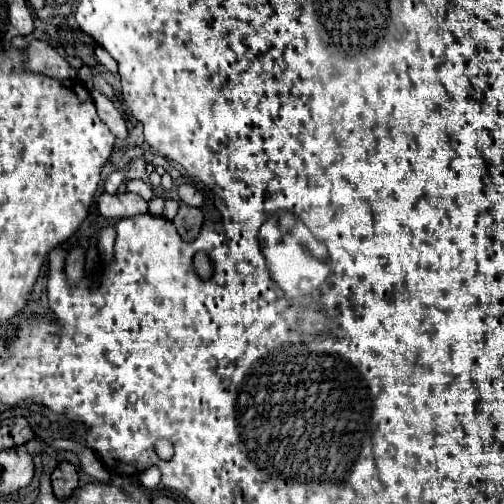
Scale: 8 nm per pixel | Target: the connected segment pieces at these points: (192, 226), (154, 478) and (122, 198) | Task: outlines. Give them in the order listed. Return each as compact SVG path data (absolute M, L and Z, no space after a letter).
M181 204L177 216L173 218L173 224L177 226L177 232L181 234L183 240L191 242L197 238L199 230L201 230L201 224L203 224L203 214L199 208L193 208L193 206L187 206L187 204Z
M155 466L149 468L149 470L145 470L145 472L141 474L141 484L143 484L145 488L149 488L149 490L157 488L159 482L161 482L161 472L159 472L159 468L155 468Z
M101 194L97 198L97 210L105 218L129 218L147 212L147 202L139 194Z

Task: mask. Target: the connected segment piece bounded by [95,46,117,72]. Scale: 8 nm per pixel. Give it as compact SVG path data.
M97 46L97 48L95 48L95 56L97 56L97 60L99 60L109 72L117 72L117 62L109 56L109 52L107 52L105 48Z

